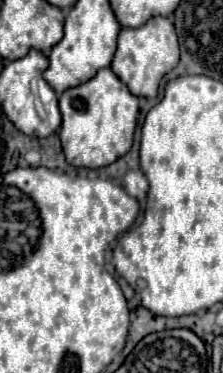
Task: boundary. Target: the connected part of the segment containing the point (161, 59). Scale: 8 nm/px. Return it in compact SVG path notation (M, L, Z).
M152 17L144 27L122 29L118 35L118 51L112 61L112 71L128 85L136 97L156 97L160 81L180 61L178 35L170 19Z

